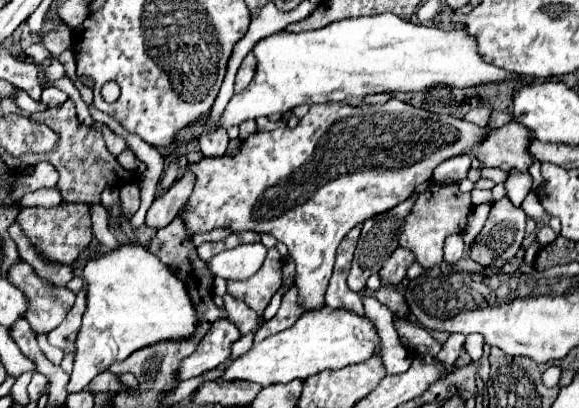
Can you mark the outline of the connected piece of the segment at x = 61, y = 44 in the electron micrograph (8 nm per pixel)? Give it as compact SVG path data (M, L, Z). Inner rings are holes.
M59 22L53 30L43 34L43 46L49 50L51 58L59 58L67 48L71 48L73 44L73 30L69 26L65 26L63 22Z

